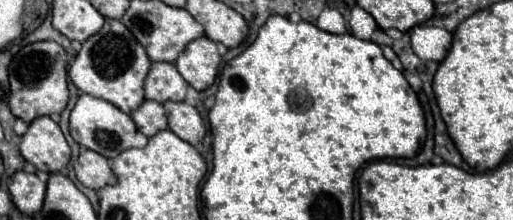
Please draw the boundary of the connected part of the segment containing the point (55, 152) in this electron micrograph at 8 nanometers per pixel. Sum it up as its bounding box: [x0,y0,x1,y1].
[20,116,70,174]

